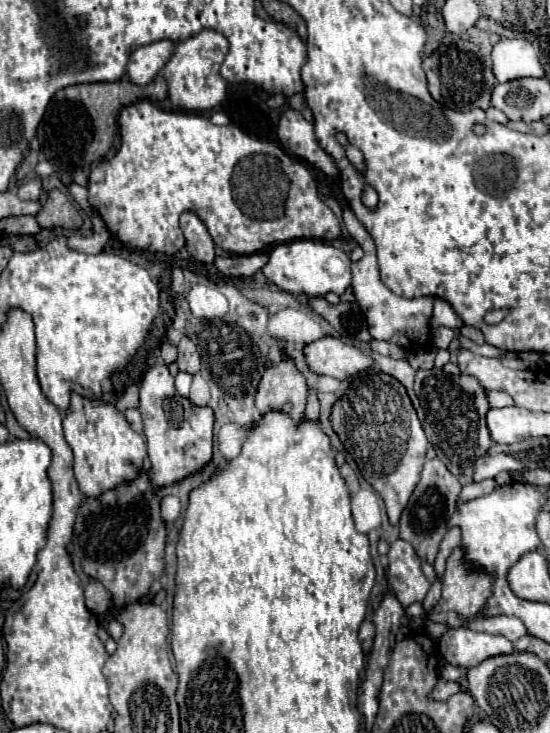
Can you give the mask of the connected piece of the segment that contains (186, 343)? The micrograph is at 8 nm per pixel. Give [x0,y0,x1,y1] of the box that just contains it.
[177,336,199,374]

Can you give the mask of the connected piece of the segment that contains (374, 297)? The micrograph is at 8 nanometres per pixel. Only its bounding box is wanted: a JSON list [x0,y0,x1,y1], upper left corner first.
[343,208,433,348]

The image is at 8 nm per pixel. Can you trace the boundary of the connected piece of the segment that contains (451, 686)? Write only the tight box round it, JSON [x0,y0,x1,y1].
[431,680,459,700]

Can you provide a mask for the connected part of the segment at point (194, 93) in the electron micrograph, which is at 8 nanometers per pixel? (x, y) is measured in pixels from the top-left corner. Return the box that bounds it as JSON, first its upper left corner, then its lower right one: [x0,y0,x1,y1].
[161,30,229,110]

